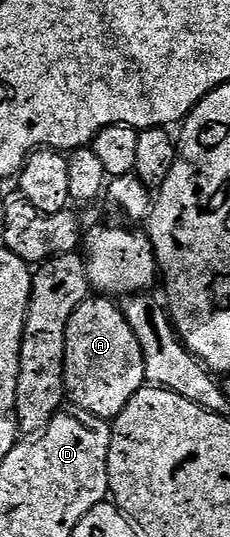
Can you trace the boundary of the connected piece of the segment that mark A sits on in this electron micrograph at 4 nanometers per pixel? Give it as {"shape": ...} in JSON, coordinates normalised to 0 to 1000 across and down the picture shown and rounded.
{"shape":[[[443,549],[378,557],[313,587],[287,611],[287,730],[313,747],[322,739],[339,762],[400,765],[422,777],[465,780],[513,777],[522,765],[539,765],[539,758],[557,758],[565,745],[639,715],[635,678],[609,639],[543,581],[517,570],[509,575],[491,564],[491,559]]]}

